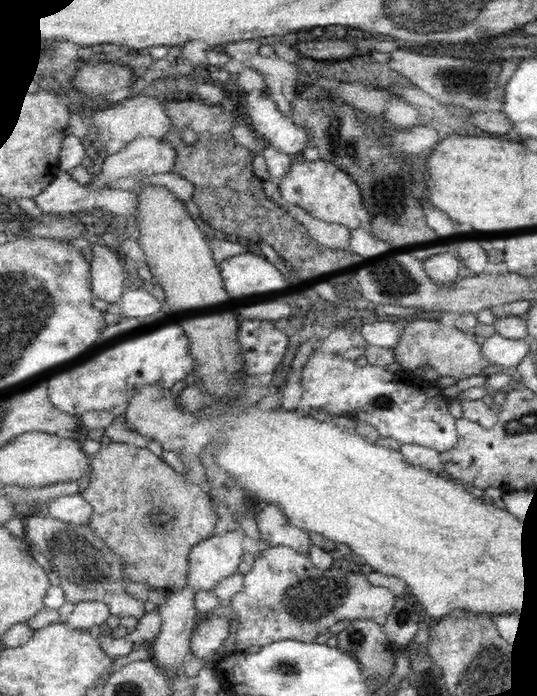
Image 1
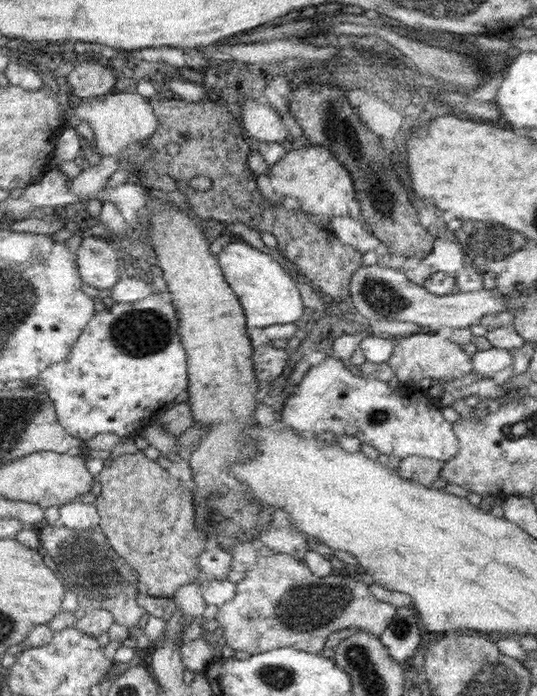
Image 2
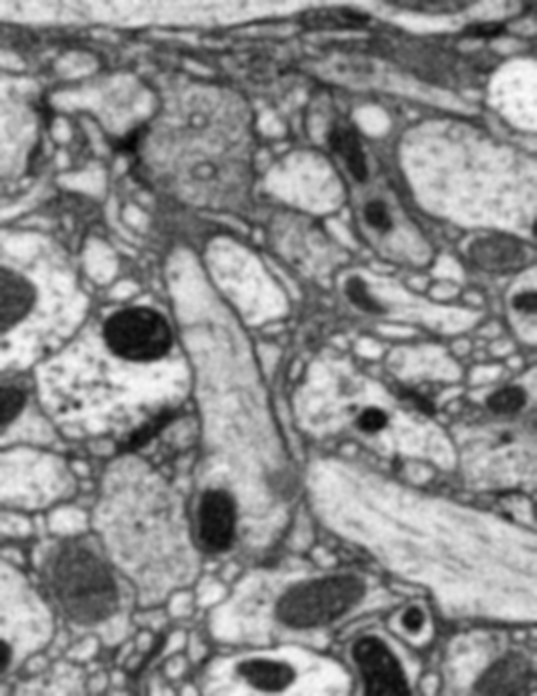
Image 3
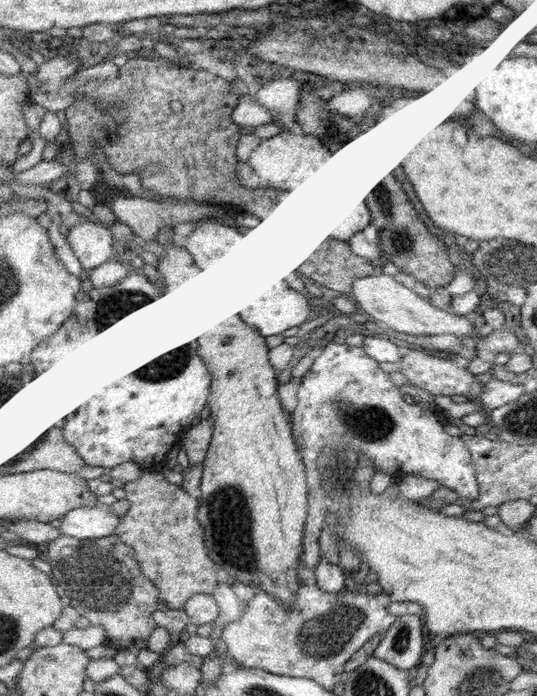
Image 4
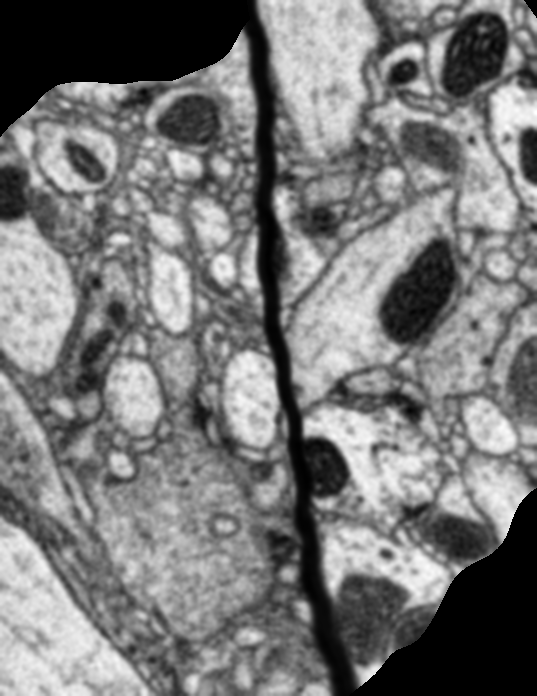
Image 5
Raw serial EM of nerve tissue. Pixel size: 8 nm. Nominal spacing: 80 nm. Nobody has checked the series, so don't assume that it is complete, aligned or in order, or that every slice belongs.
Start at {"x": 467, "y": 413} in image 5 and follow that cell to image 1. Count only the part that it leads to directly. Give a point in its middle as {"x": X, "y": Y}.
{"x": 75, "y": 509}

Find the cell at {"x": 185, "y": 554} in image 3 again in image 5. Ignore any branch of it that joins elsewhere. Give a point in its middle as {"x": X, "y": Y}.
{"x": 457, "y": 358}

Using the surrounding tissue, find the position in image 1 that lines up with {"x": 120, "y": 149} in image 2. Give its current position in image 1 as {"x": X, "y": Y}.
{"x": 124, "y": 153}

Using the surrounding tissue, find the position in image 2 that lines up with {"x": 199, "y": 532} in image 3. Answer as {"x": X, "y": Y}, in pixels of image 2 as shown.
{"x": 197, "y": 523}

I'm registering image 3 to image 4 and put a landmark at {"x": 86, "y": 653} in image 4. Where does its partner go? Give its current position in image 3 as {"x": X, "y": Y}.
{"x": 80, "y": 672}

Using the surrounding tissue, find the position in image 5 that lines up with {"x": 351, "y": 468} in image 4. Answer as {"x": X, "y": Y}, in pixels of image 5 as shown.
{"x": 304, "y": 219}

